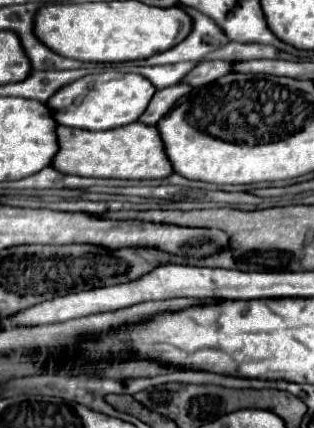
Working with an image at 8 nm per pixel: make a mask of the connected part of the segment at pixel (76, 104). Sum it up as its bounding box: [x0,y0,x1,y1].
[46,71,154,131]

